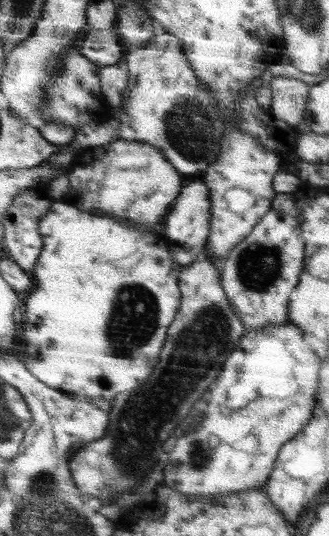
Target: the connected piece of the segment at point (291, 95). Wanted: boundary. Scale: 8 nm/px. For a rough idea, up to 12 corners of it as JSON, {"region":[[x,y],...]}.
{"region":[[274,77],[272,112],[298,127],[307,115],[312,86]]}

